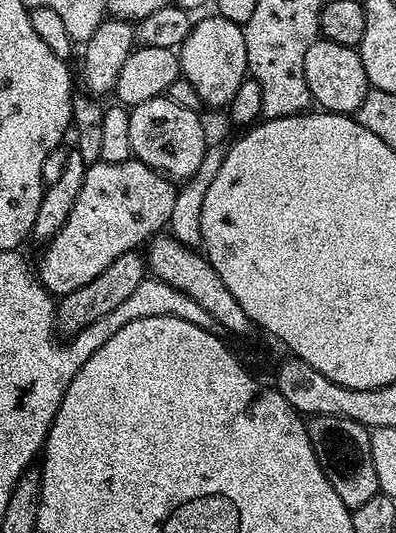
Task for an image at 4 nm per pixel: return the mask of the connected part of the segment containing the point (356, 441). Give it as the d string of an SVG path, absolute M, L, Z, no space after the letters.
M317 416L307 424L307 433L317 454L317 462L321 462L329 478L329 486L337 490L337 498L341 498L341 502L345 502L347 508L352 510L360 508L365 506L365 502L369 502L369 498L380 495L377 470L373 470L373 450L369 450L371 433L364 424L340 416Z

